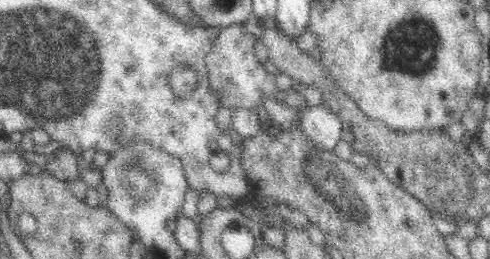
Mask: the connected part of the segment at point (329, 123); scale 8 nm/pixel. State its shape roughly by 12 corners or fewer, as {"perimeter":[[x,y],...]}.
{"perimeter":[[324,105],[302,110],[303,129],[324,151],[336,150],[343,122]]}

